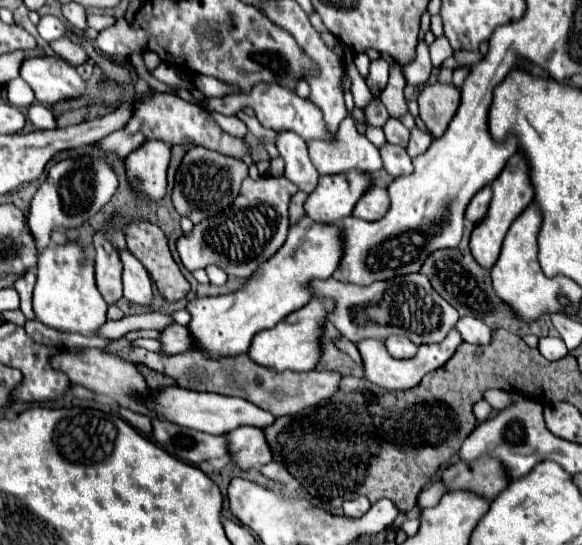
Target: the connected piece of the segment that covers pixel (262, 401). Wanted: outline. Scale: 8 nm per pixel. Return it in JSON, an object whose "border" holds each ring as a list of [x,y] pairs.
{"border":[[[118,339],[110,343],[108,351],[132,361],[132,363],[144,363],[150,369],[158,369],[186,389],[194,391],[212,391],[220,395],[236,395],[242,397],[260,409],[268,409],[274,417],[284,417],[288,413],[300,413],[308,407],[320,405],[320,401],[326,401],[328,397],[336,395],[340,391],[340,379],[342,375],[332,369],[322,369],[322,371],[306,371],[306,373],[276,373],[272,369],[264,369],[248,359],[248,355],[238,355],[238,357],[226,357],[226,359],[206,359],[202,353],[180,353],[166,357],[162,353],[146,351],[146,349],[130,349],[130,341]]]}

